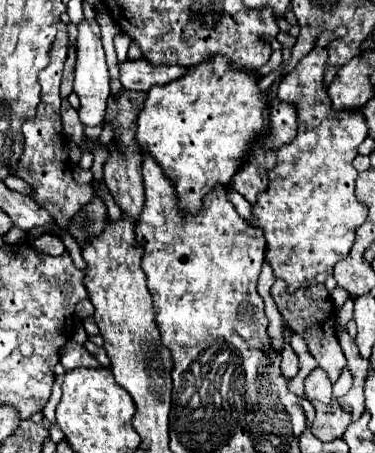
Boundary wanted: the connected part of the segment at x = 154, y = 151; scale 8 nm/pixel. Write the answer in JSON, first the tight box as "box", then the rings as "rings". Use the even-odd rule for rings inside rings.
{"box":[135,55,297,215],"rings":[[[223,55],[211,63],[199,63],[181,79],[167,85],[155,85],[147,91],[143,109],[137,115],[135,141],[141,155],[149,155],[163,169],[177,193],[177,205],[185,215],[197,215],[201,199],[217,185],[227,187],[231,175],[239,169],[239,159],[247,151],[247,139],[257,137],[263,129],[263,109],[269,111],[271,127],[263,133],[263,143],[279,149],[297,135],[295,109],[273,99],[267,103],[265,93],[257,89],[257,73],[229,65]]]}

